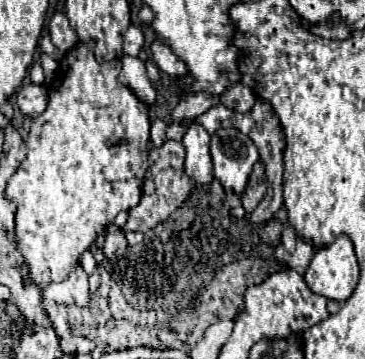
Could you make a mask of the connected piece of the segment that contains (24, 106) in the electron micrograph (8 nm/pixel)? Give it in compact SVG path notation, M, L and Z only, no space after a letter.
M25 84L17 92L17 106L19 106L19 110L25 116L37 118L45 110L45 106L47 106L47 90L43 86Z

